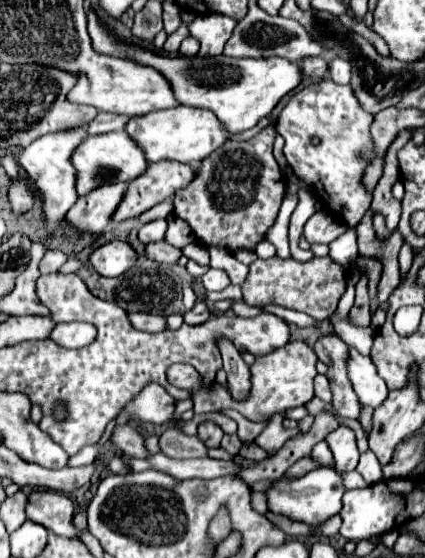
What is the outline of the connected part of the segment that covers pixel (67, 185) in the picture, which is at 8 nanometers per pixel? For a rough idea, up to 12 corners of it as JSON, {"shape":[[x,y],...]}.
{"shape":[[86,127],[48,133],[18,163],[44,197],[48,229],[74,205],[70,155]]}

